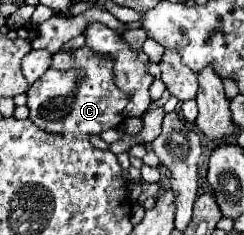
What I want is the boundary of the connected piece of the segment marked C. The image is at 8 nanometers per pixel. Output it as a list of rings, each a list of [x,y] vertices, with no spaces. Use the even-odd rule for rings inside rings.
[[[88,46],[78,50],[60,50],[52,56],[50,68],[40,80],[36,80],[28,96],[30,120],[52,134],[102,134],[110,128],[118,128],[124,122],[124,106],[128,94],[124,94],[116,82],[112,82],[112,60],[92,54]]]

